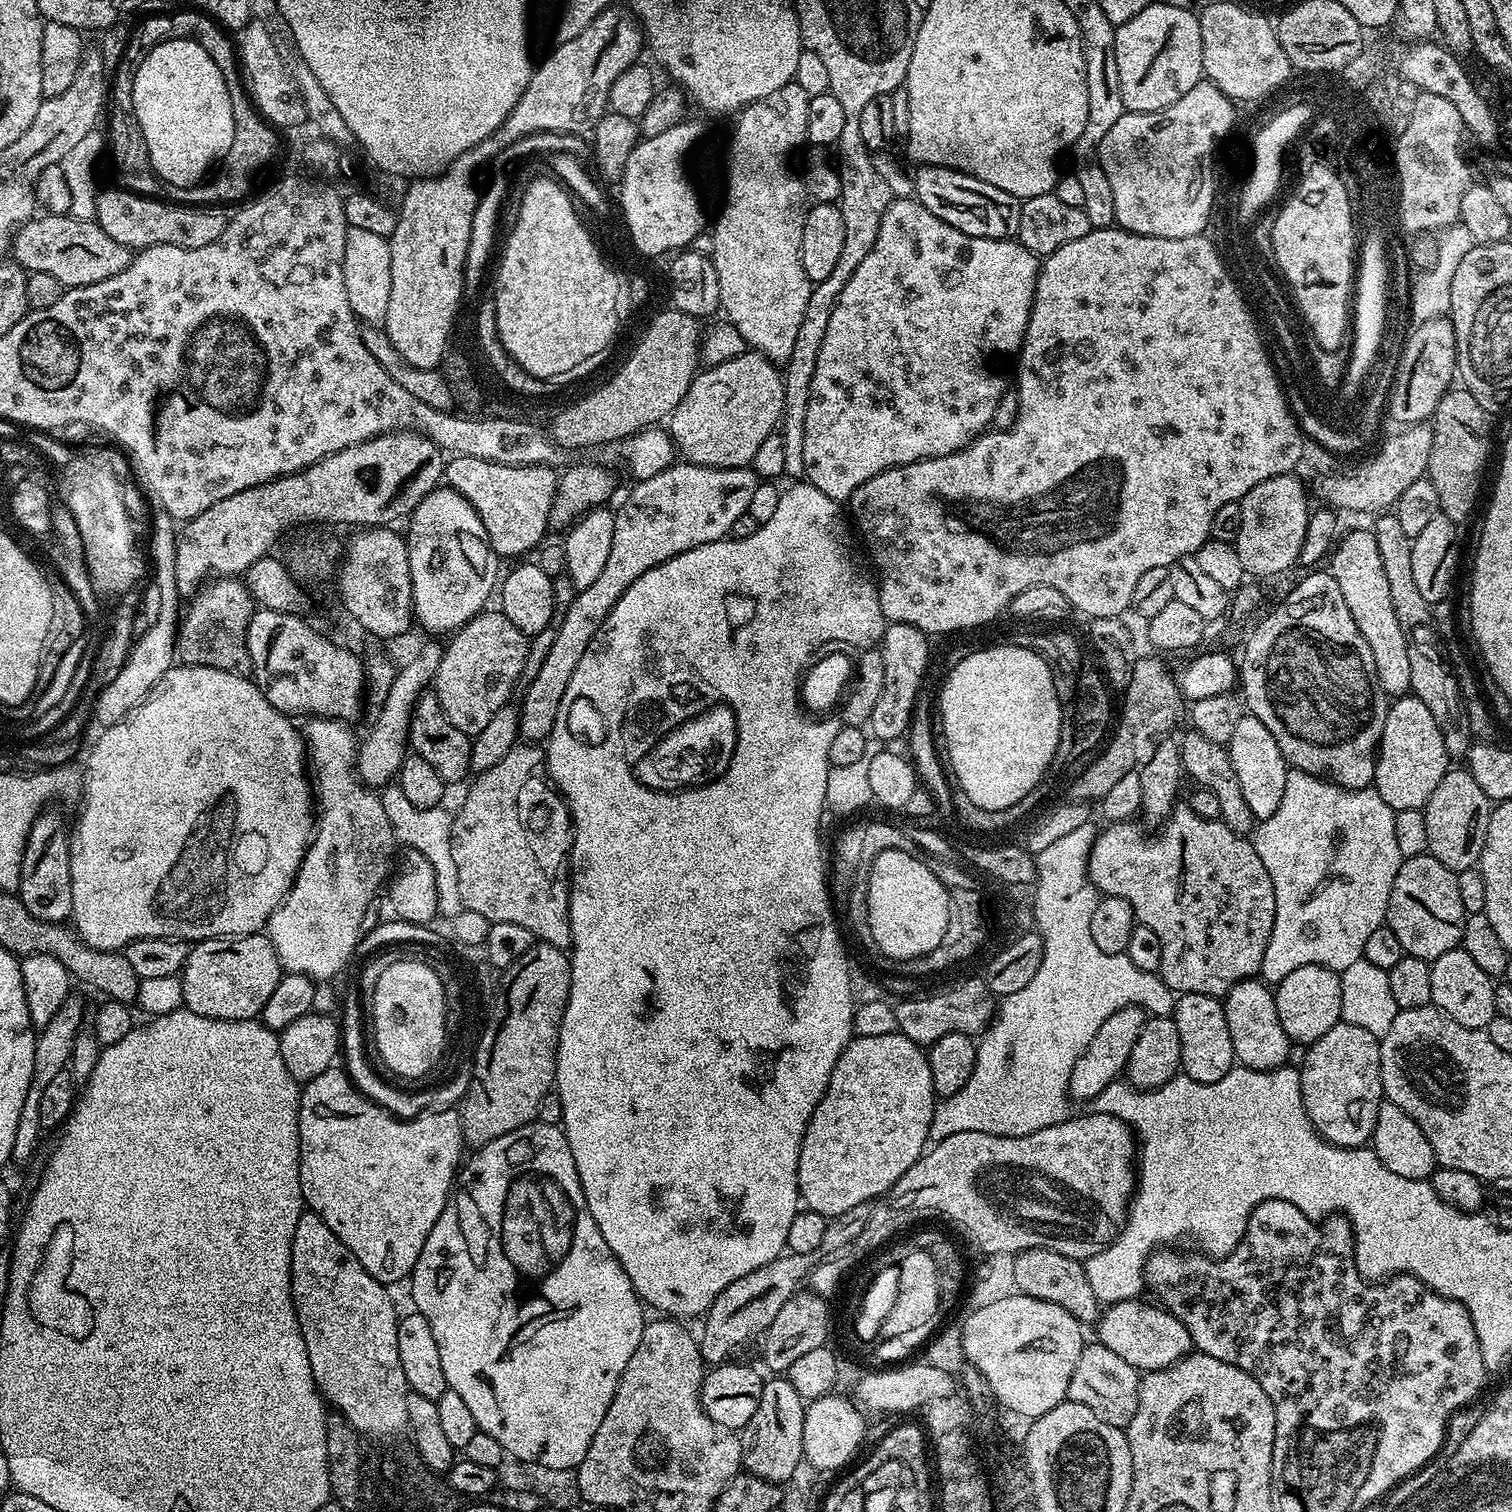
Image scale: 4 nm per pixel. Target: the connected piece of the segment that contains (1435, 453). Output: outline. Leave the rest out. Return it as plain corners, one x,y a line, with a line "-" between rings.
1463,386
1453,387
1438,402
1430,417
1432,449
1428,463
1427,479
1438,490
1438,502
1443,515
1460,526
1476,508
1480,496
1480,475
1488,464
1488,451
1492,448
1490,413
1478,406
1478,398

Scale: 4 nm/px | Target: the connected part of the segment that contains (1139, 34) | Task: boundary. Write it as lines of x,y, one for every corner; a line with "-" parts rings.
1154,2
1138,10
1134,18
1116,25
1114,62
1126,112
1166,110
1205,79
1199,18
1192,11
1191,7
1179,8
1170,2

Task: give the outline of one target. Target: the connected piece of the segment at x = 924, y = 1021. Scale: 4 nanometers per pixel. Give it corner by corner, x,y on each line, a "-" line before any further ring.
964,978
960,982
964,988
948,986
945,992
937,991
932,1000
926,994
921,995
924,1004
910,1004
906,998
901,999
895,1005
898,1031
921,1046
930,1046
938,1038
955,1032
971,1037
983,1033
994,1019
993,994
983,979

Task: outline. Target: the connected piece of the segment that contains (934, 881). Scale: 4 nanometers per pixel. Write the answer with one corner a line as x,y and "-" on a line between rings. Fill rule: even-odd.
893,846
874,858
869,872
869,926
879,955
903,962
934,951
945,943
944,935
952,920
948,905
949,889
936,877
919,855
911,856

